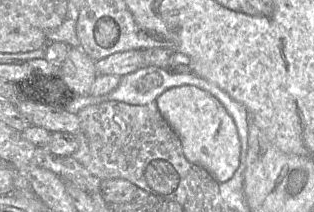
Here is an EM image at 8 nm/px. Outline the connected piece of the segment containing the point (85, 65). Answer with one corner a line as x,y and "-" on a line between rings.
70,47
60,68
60,78
76,96
89,96
97,72
95,62
79,47

